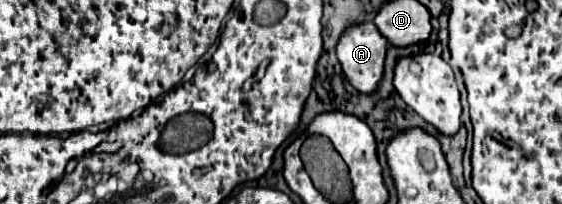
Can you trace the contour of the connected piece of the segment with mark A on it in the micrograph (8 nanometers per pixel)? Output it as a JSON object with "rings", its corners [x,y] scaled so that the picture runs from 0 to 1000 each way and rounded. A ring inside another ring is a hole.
{"rings":[[[642,113],[610,162],[610,181],[600,211],[600,279],[607,299],[610,358],[621,387],[621,407],[646,466],[664,466],[681,387],[681,328],[685,328],[685,260],[689,260],[689,191],[674,162],[674,142],[664,113]]]}

